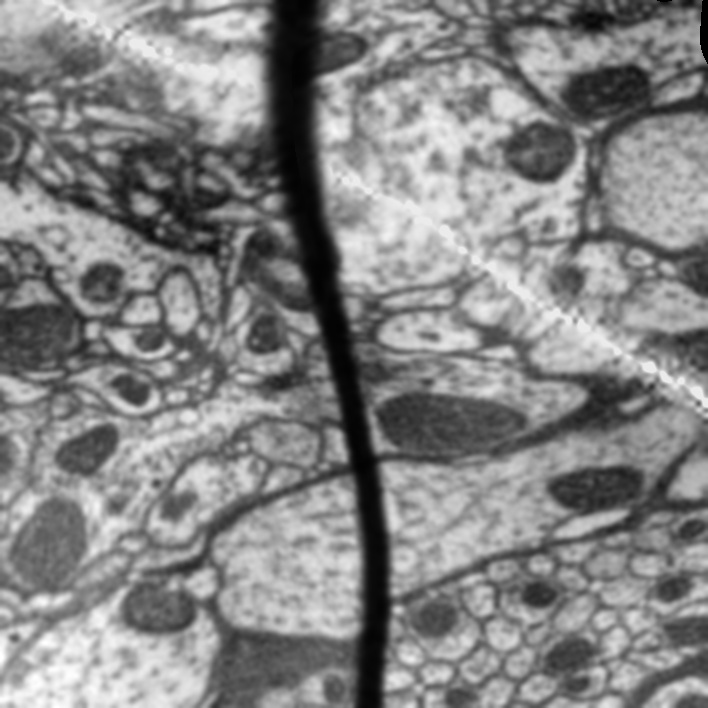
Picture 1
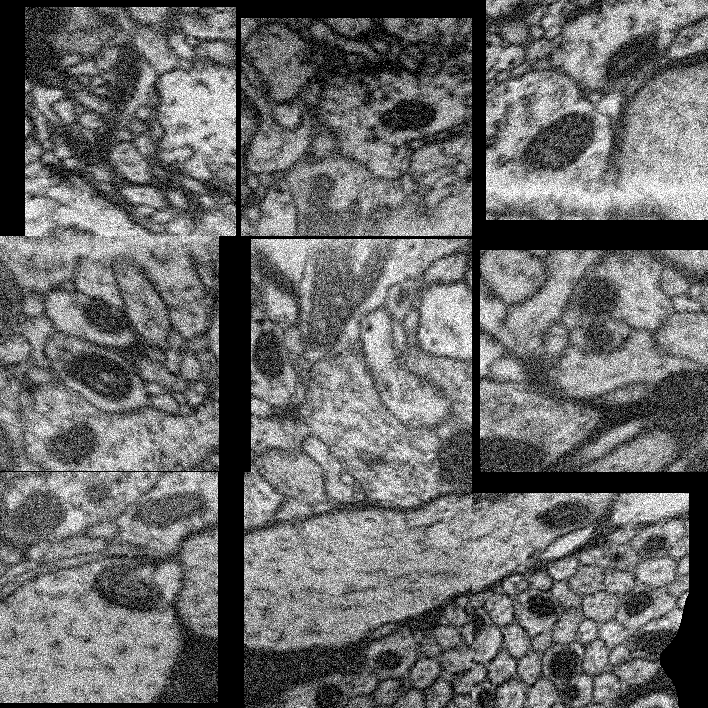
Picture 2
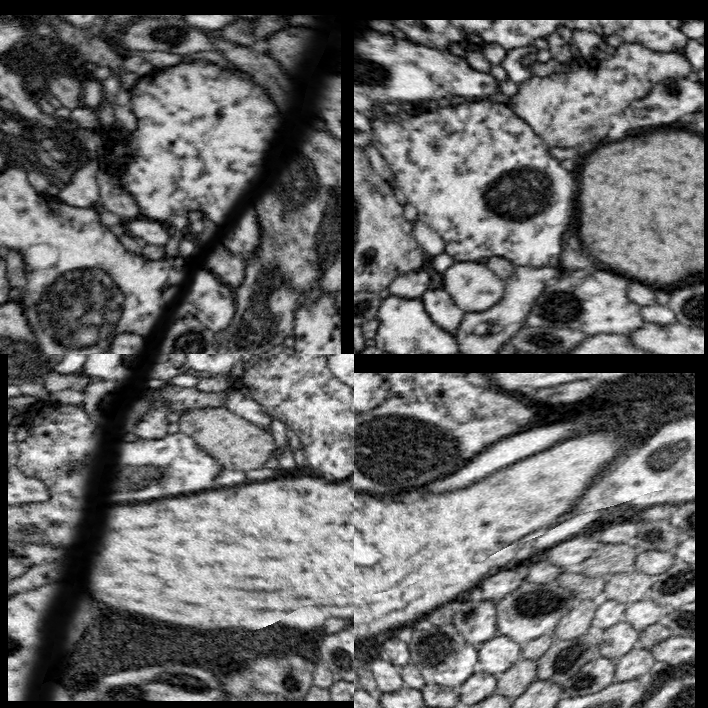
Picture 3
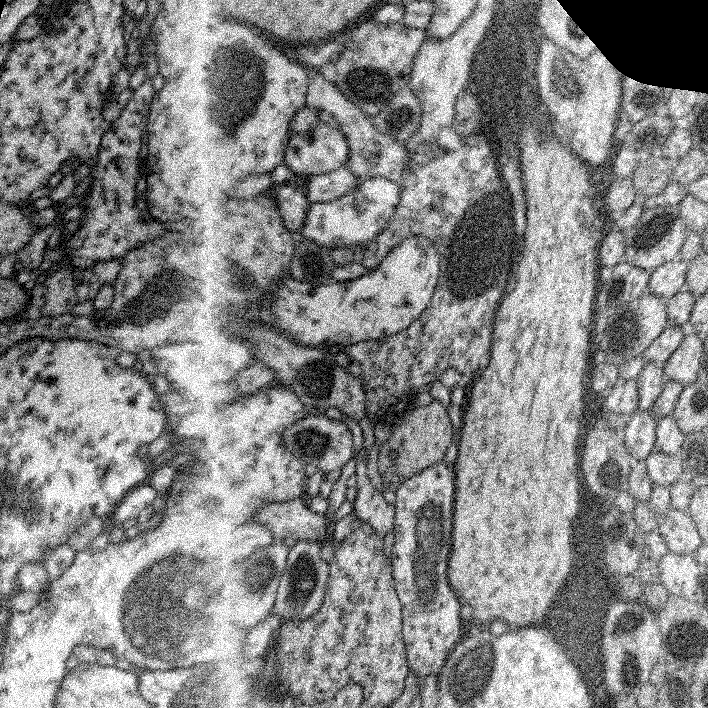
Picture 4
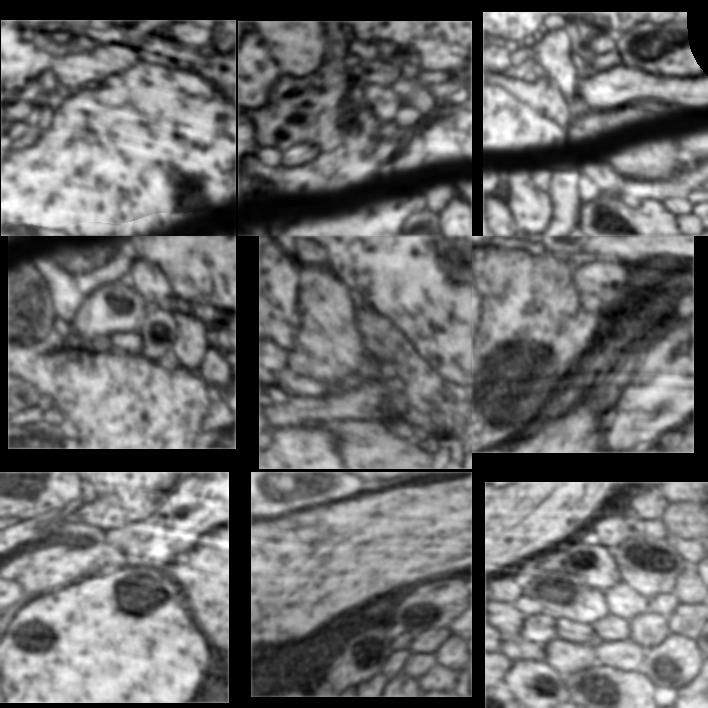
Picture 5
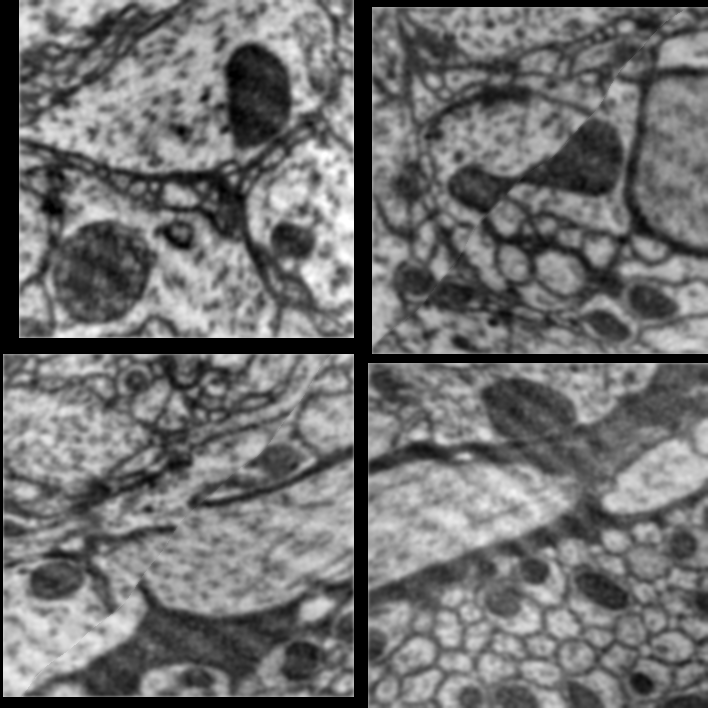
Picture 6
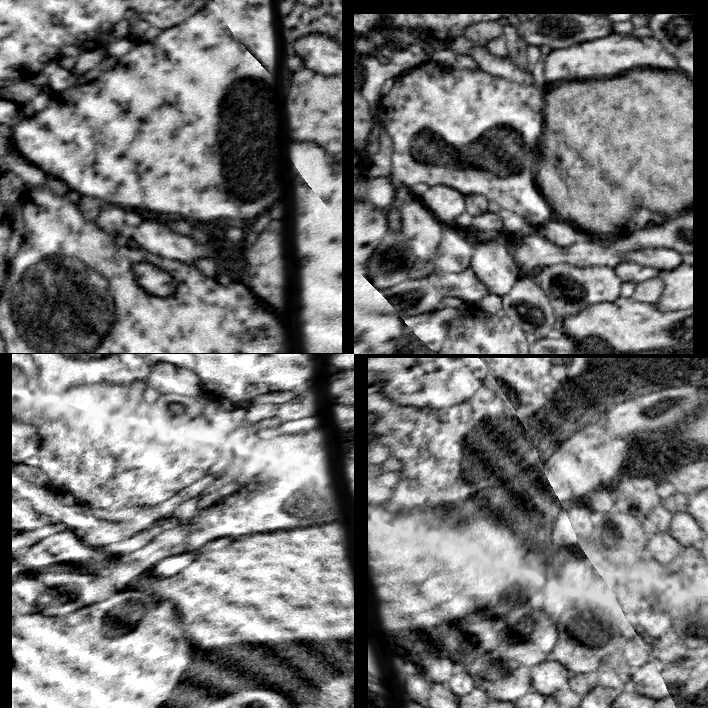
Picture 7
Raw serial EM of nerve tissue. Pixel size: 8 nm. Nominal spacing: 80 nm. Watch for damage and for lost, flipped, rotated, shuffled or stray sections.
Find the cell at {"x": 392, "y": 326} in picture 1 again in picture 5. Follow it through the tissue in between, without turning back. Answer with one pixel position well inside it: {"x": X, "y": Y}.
{"x": 459, "y": 231}

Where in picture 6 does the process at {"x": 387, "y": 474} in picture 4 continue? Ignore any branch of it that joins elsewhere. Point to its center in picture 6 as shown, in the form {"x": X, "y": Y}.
{"x": 336, "y": 422}

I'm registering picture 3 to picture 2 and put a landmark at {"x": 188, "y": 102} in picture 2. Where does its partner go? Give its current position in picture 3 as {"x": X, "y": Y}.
{"x": 163, "y": 122}

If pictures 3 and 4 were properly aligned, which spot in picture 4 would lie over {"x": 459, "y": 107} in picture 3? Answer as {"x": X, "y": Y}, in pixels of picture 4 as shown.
{"x": 154, "y": 136}

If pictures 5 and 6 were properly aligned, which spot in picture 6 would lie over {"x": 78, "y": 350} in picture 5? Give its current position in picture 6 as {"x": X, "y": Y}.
{"x": 35, "y": 387}

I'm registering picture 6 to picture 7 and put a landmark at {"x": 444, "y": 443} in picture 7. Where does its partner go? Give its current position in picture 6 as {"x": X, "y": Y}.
{"x": 471, "y": 397}

